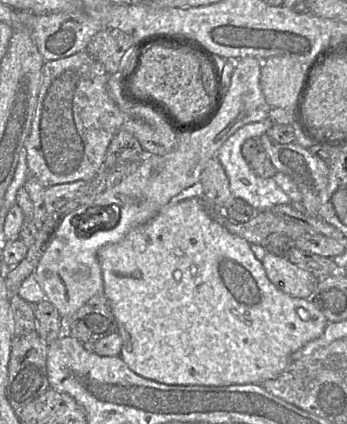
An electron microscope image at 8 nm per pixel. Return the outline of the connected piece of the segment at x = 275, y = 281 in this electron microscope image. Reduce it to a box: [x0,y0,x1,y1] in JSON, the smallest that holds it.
[261,253,319,299]

